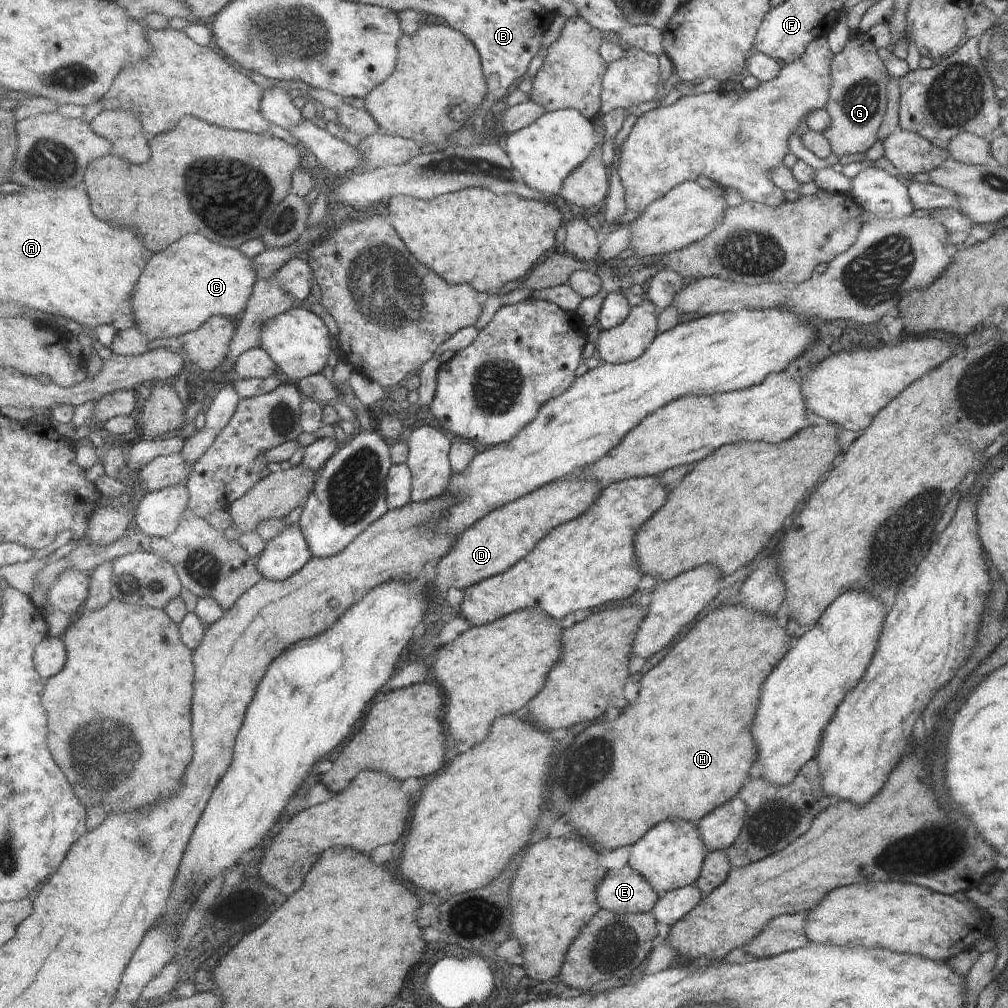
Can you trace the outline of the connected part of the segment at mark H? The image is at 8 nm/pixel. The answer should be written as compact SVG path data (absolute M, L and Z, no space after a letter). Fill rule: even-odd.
M740 604L733 607L719 606L703 616L701 620L697 620L681 640L675 641L675 645L665 658L641 676L639 682L643 688L641 688L639 700L633 704L633 708L629 708L627 712L623 712L615 720L605 720L605 722L597 722L597 724L589 726L585 732L581 732L575 738L575 742L569 748L559 752L555 766L551 768L551 774L549 774L549 782L547 782L551 810L555 814L567 818L569 824L573 824L577 832L583 833L583 830L589 832L589 836L581 834L579 837L583 840L587 838L585 841L601 852L603 849L617 850L622 846L633 846L641 841L645 834L649 833L649 830L666 821L686 821L689 823L700 821L702 817L712 813L721 804L736 797L742 782L748 780L748 770L756 761L756 743L753 743L753 738L749 736L749 724L751 724L751 718L755 716L753 710L757 704L759 686L789 648L786 646L788 643L787 628L777 625L772 617L754 614L752 611L741 607Z

